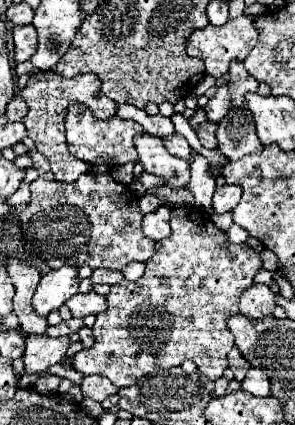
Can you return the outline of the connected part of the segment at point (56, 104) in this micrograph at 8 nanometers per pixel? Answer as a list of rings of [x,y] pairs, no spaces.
[[[39,72],[33,78],[29,78],[27,86],[19,92],[19,96],[29,106],[29,112],[23,118],[29,138],[35,142],[35,148],[49,160],[49,166],[51,166],[51,172],[55,174],[55,178],[61,182],[73,182],[81,174],[89,172],[89,164],[69,156],[67,142],[65,142],[65,114],[67,114],[67,106],[73,102],[83,102],[90,108],[93,115],[101,120],[107,120],[109,116],[115,114],[117,104],[111,98],[105,98],[98,76],[95,76],[93,72],[87,72],[87,74],[79,74],[71,80],[67,80],[67,78],[57,76],[55,72]]]

